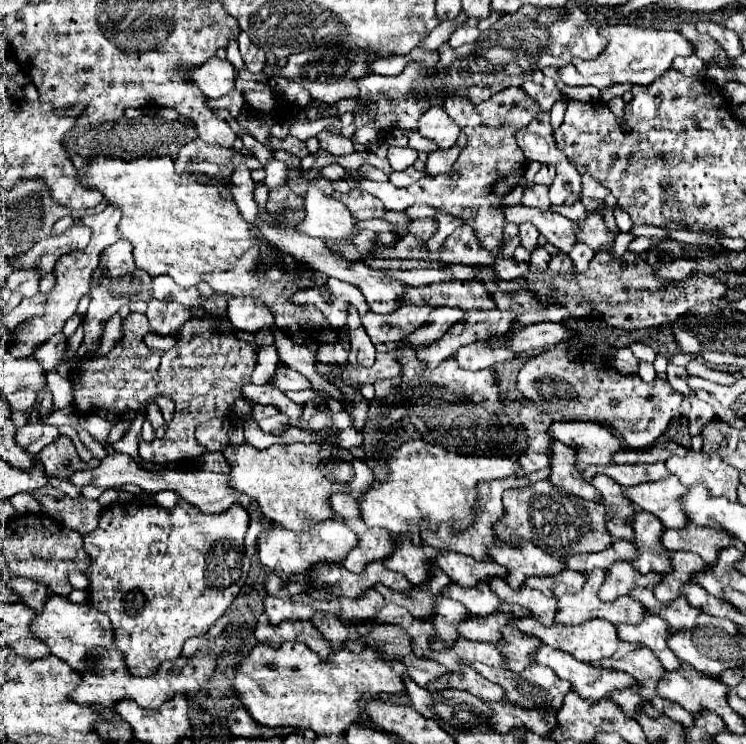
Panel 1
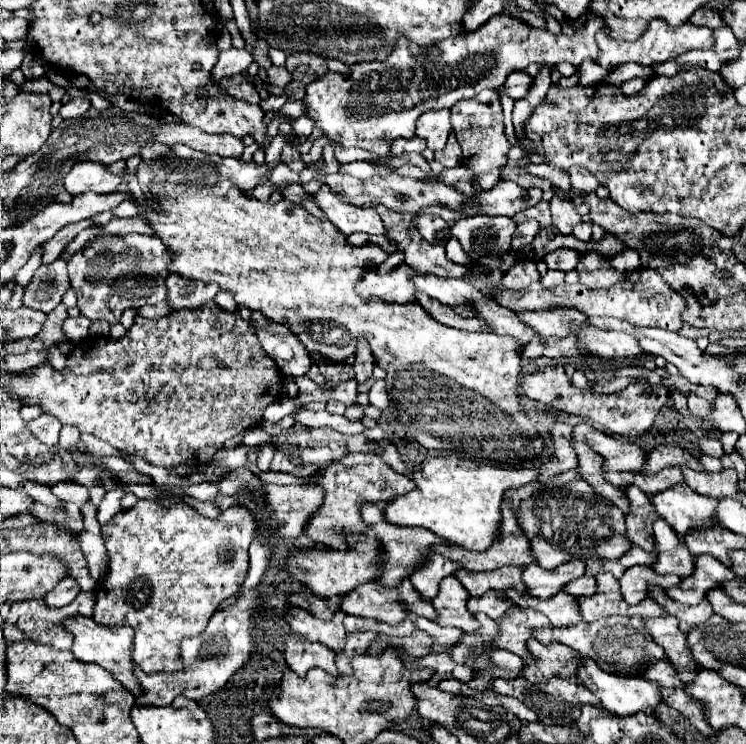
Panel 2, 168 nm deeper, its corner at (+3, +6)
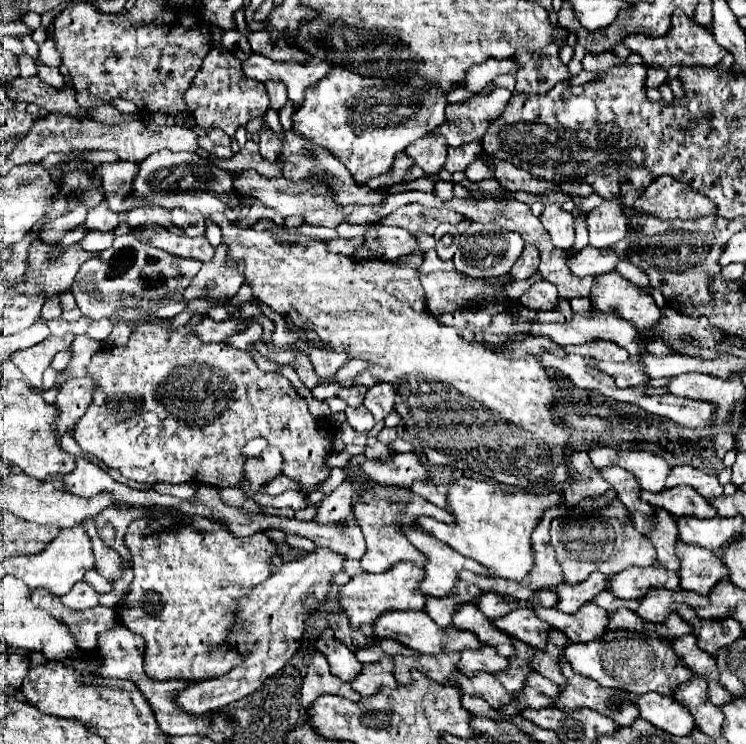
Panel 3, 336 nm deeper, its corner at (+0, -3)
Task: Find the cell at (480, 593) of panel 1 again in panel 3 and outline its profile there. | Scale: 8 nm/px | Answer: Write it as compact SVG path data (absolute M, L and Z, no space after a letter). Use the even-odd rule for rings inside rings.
M523 606L523 608L511 610L509 614L505 614L505 618L495 618L491 622L499 630L505 630L509 636L513 636L533 648L545 650L549 624L539 620L531 608Z

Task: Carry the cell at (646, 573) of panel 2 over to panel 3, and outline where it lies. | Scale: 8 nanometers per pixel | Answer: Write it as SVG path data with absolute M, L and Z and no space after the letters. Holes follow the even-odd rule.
M651 588L637 600L637 614L647 622L665 622L671 614L671 602L683 600L683 590Z

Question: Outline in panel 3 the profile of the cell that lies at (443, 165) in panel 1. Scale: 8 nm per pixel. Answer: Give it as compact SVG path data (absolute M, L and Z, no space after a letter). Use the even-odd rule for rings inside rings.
M482 139L461 145L459 147L447 148L447 162L445 168L449 172L457 172L457 170L465 170L471 162L474 162L482 153Z

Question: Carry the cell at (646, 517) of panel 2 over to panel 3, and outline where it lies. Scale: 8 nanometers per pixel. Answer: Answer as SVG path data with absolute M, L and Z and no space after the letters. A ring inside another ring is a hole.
M655 508L655 530L649 532L647 538L649 542L653 542L653 548L657 550L657 562L667 570L677 572L679 558L675 554L675 542L677 542L675 516L669 514L667 510Z

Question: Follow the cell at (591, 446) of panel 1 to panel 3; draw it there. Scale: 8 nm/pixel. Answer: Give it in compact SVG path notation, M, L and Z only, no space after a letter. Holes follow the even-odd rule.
M619 450L617 464L637 476L637 482L643 490L661 492L665 488L665 478L669 474L669 464L649 452L629 452Z

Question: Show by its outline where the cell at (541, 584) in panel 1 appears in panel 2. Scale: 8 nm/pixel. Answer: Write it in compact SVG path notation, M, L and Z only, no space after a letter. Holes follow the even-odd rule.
M584 575L578 581L572 581L572 585L568 585L564 591L570 591L574 597L590 597L596 593L596 579Z

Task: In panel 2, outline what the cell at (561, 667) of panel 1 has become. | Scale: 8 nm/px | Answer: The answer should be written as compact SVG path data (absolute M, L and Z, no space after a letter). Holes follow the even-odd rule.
M584 659L586 665L582 667L582 685L586 685L600 701L602 701L602 707L616 713L616 715L634 715L634 713L656 713L658 709L658 703L662 703L662 693L658 689L658 683L654 681L648 681L644 677L622 677L622 675L612 675L612 673L606 673L602 671L594 661L590 659Z

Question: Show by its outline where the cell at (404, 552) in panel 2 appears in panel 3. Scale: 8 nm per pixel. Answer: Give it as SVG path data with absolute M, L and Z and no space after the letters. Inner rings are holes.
M409 528L405 530L405 536L409 536L409 542L413 542L413 546L427 558L423 566L425 582L421 582L421 590L425 590L427 596L451 596L457 588L457 574L461 570L491 576L491 572L485 566L473 562L471 558L465 558L463 554L457 554L453 548L445 546L431 534L425 534L417 528Z

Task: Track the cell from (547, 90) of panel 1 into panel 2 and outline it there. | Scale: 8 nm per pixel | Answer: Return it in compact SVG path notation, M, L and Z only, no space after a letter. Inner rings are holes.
M524 71L510 73L510 77L506 79L506 83L498 89L498 95L506 93L508 97L512 97L516 101L516 99L520 99L520 97L526 95L526 91L530 89L530 85L532 85L532 77L528 73L524 73Z

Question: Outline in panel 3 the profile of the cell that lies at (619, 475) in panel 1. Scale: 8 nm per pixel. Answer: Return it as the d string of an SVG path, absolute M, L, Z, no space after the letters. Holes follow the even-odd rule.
M677 486L671 490L663 490L661 494L651 494L641 490L641 500L655 508L665 508L673 516L697 516L697 518L713 518L715 510L693 492L689 486Z

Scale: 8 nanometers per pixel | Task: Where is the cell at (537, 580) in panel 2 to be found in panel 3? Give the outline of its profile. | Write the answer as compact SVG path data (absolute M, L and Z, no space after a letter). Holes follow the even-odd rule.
M591 574L581 584L565 584L565 586L561 586L561 590L555 590L555 594L559 598L555 608L561 612L567 612L567 614L573 614L579 610L581 604L593 600L605 588L607 588L605 574Z

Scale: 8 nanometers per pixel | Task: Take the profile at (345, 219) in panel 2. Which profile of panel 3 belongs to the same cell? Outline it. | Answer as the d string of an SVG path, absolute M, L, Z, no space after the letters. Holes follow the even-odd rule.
M365 224L365 226L377 230L377 242L381 242L385 260L397 260L403 254L417 252L417 242L415 242L413 234L409 234L407 230L395 228L395 226L385 226L385 224Z

